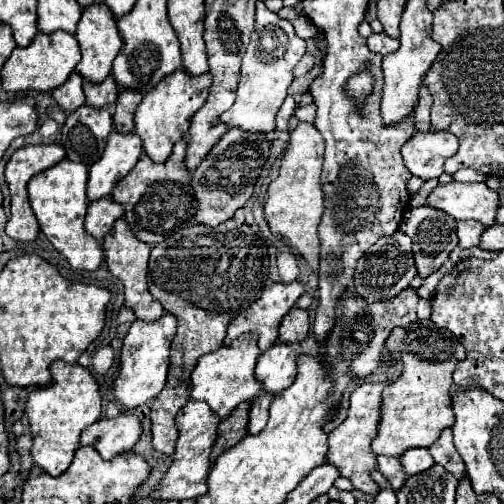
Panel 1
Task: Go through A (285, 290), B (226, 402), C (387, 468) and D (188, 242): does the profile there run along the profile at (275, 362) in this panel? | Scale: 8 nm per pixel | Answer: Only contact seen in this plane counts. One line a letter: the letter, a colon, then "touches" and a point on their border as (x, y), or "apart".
A: touches (270, 347)
B: touches (254, 373)
C: apart
D: apart

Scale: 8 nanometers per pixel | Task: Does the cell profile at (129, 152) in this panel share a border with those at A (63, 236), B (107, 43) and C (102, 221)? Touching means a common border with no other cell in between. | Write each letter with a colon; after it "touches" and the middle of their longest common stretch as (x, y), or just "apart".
A: touches (86, 185)
B: apart
C: touches (98, 200)

